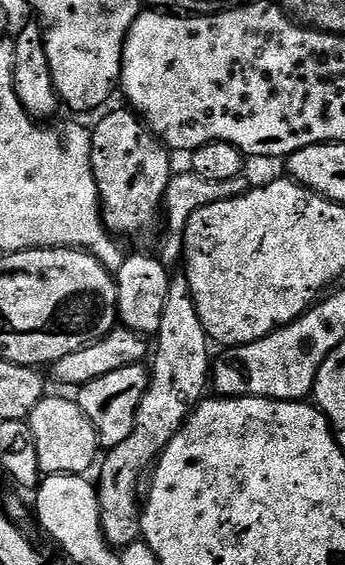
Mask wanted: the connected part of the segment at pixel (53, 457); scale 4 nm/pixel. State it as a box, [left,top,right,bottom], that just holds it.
[29,396,99,475]

